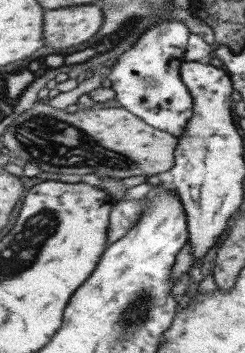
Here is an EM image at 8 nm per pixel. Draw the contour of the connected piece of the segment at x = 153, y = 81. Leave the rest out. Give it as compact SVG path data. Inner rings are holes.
M169 17L156 21L127 50L108 62L106 78L115 93L115 100L127 112L178 138L193 112L192 98L180 79L180 66L190 33L181 21Z

